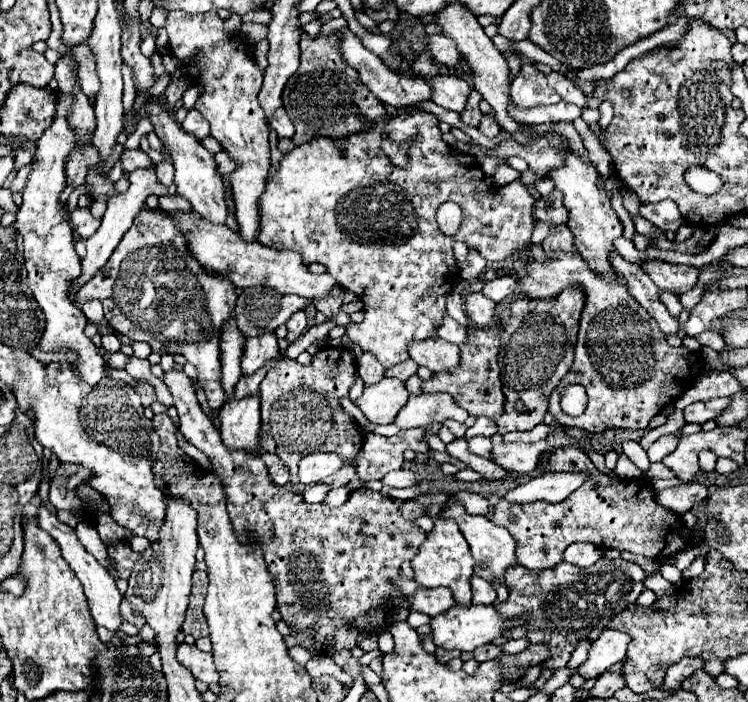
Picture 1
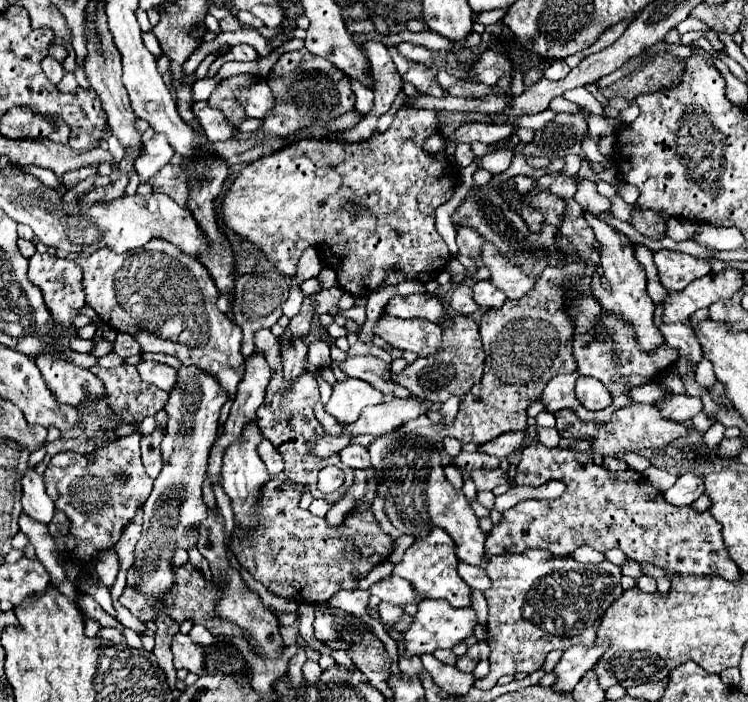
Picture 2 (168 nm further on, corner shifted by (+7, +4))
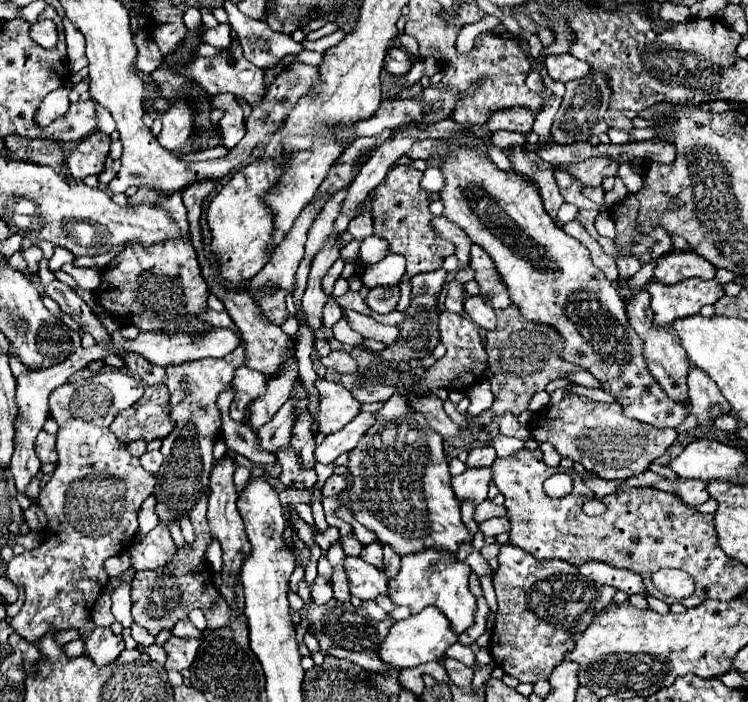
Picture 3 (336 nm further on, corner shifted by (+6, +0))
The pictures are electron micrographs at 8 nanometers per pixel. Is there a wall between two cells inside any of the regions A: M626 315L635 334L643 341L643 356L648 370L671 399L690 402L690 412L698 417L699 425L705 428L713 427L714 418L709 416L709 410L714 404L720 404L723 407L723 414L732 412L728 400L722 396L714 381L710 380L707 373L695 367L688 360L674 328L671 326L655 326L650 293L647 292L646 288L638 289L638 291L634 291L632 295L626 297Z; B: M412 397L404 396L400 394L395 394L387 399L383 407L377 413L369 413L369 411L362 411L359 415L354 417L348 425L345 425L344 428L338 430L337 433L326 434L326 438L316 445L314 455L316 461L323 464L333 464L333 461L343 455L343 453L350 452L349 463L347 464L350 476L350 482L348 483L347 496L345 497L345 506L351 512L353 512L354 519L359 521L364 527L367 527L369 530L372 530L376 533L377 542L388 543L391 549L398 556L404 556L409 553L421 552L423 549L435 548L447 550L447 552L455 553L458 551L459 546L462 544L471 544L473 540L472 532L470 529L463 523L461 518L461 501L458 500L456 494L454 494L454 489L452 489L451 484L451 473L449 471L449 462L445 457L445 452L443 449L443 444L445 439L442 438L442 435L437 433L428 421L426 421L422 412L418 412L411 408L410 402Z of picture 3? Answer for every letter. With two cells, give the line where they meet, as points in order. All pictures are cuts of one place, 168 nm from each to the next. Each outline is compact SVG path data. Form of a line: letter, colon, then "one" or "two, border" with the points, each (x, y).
A: two, border (691, 364), (685, 380), (687, 399), (689, 401)
B: two, border (375, 414), (374, 422), (359, 439), (351, 452)

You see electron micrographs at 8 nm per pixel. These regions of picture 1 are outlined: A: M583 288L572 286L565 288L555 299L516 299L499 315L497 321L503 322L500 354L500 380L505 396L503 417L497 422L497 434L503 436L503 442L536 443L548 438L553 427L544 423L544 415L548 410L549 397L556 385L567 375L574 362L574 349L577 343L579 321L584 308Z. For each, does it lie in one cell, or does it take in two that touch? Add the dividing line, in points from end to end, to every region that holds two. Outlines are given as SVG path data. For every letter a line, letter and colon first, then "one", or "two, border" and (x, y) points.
A: two, border (542, 422), (524, 431), (508, 431), (503, 436)

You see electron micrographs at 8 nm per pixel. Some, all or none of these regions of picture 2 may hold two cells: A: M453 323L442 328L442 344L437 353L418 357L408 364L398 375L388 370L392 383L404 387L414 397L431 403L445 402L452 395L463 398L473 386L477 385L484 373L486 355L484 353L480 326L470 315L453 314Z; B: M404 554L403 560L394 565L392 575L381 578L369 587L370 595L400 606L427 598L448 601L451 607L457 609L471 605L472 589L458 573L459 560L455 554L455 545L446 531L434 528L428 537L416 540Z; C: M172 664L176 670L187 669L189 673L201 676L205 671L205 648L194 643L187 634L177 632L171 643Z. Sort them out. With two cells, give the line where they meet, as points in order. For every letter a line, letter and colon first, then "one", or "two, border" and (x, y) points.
A: one
B: two, border (392, 575), (395, 574), (404, 578), (420, 599)
C: one

